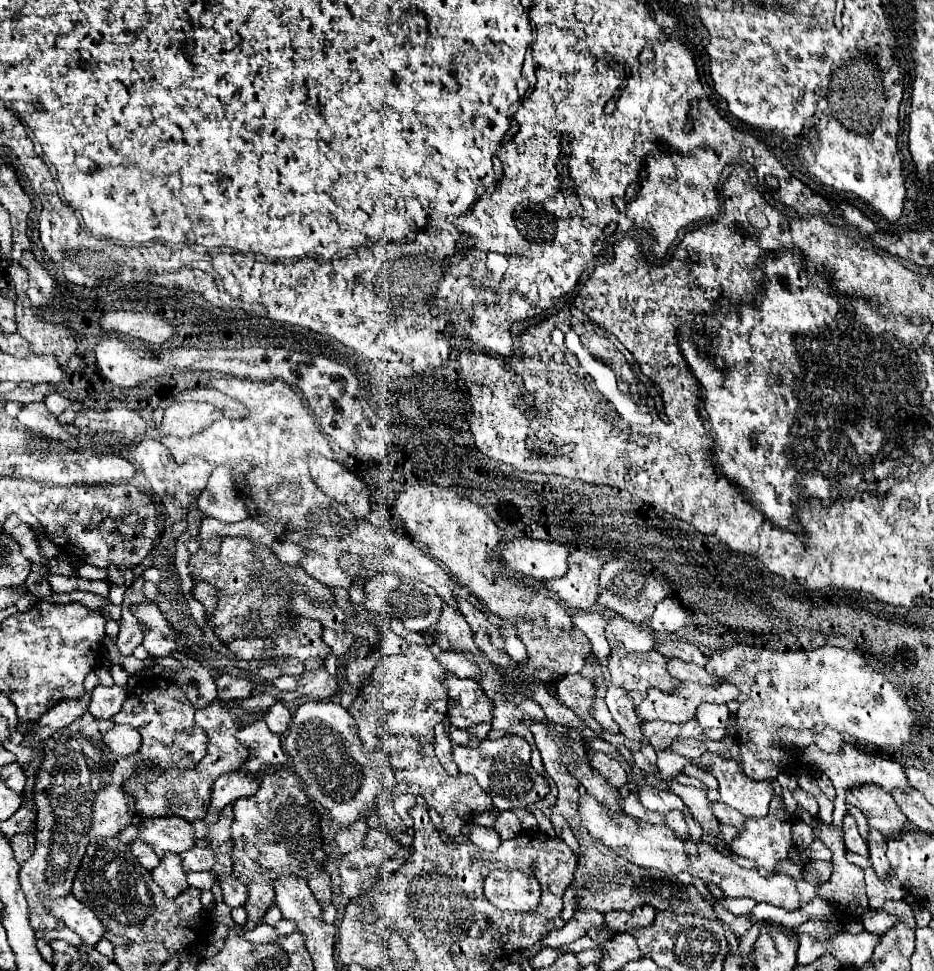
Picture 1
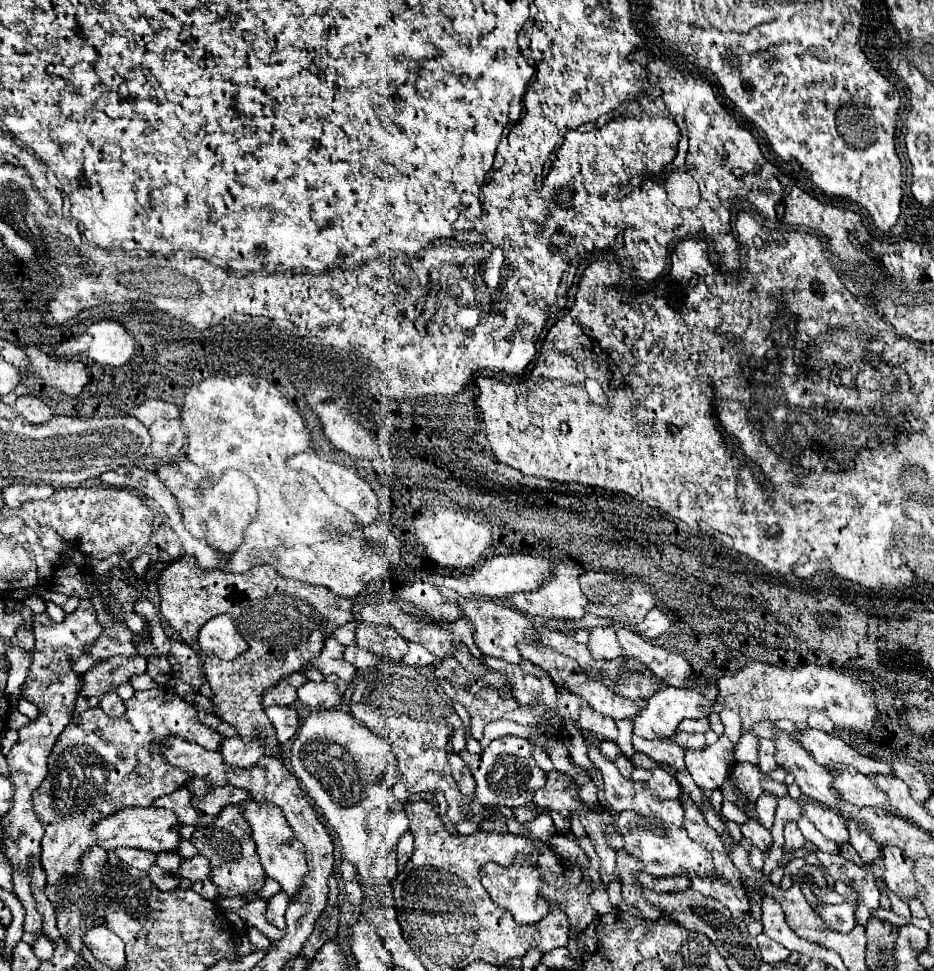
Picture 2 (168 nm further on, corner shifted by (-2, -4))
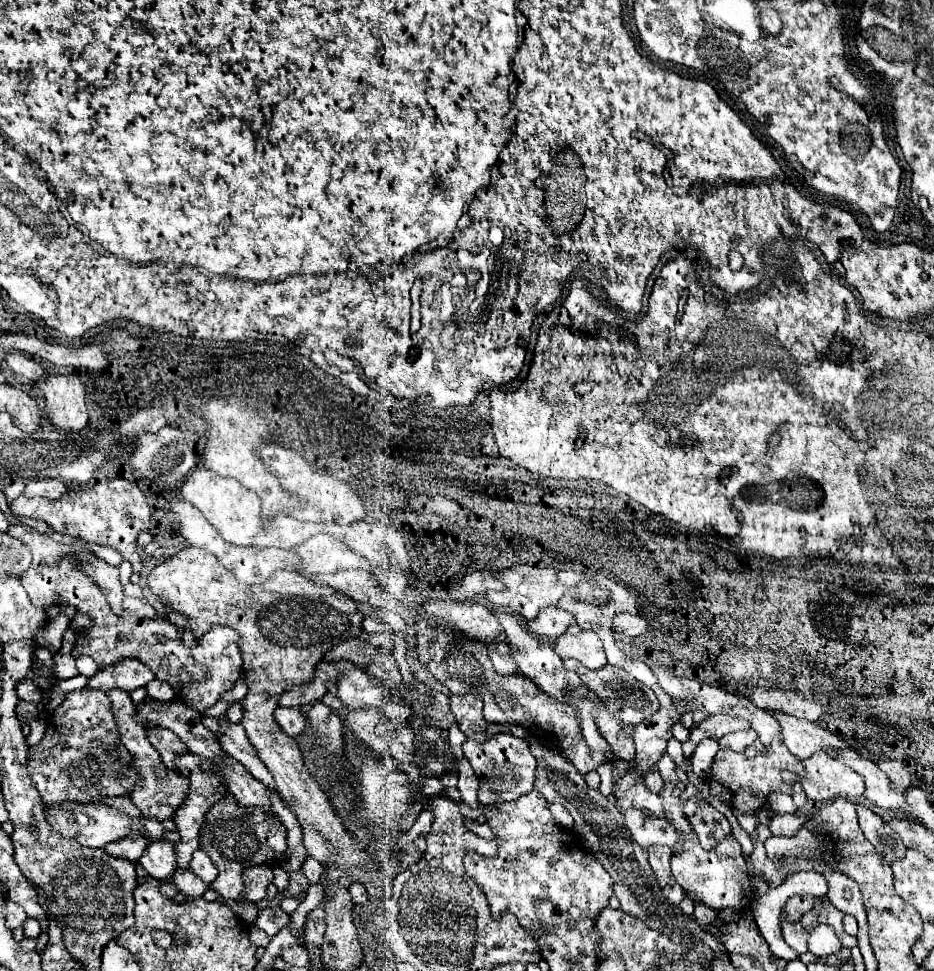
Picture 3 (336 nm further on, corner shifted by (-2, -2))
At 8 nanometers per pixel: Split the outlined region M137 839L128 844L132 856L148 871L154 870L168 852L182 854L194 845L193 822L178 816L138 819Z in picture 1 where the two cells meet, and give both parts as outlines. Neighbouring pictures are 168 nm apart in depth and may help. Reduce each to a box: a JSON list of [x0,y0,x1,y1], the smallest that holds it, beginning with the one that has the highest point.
[[138,816,194,858],[128,839,160,872]]

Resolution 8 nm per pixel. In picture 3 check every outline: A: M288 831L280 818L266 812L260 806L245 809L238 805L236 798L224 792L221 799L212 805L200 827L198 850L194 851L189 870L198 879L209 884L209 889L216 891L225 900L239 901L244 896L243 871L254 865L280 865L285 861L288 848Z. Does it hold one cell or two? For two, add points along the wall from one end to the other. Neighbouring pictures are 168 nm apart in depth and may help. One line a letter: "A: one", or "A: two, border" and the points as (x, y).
A: two, border (199, 848), (211, 860), (218, 872), (210, 884)

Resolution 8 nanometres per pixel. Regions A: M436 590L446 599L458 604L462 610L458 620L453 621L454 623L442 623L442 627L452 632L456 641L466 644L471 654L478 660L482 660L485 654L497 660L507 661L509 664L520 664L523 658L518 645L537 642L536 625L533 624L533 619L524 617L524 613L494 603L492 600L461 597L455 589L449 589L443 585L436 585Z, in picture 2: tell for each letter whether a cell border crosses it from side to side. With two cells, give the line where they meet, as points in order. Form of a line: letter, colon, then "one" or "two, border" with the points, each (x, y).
A: two, border (460, 616), (470, 622), (473, 642), (483, 653)

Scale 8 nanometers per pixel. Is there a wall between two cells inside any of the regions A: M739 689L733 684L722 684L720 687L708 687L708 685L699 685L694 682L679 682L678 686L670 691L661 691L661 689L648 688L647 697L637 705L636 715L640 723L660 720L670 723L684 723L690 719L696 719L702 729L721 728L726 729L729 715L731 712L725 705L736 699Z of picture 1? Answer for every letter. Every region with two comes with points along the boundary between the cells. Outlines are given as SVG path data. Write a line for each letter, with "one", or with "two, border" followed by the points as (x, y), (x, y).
A: two, border (724, 704), (721, 702), (704, 701), (697, 707), (695, 717)

